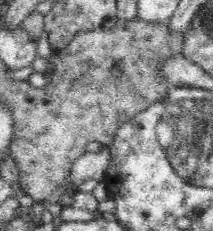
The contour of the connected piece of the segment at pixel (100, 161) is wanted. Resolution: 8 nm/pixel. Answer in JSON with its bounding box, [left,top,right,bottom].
[71,144,111,190]

